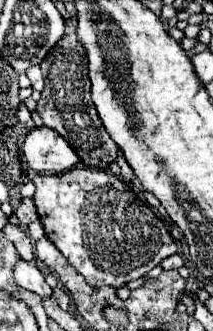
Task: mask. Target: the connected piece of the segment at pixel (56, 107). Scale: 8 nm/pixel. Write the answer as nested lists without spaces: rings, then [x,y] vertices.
[[[69,19],[65,25],[65,37],[49,51],[49,55],[41,63],[41,71],[45,77],[45,89],[37,103],[37,113],[43,119],[45,127],[55,129],[57,133],[61,133],[61,137],[65,137],[65,141],[73,147],[73,151],[79,155],[83,165],[103,169],[117,159],[119,149],[113,143],[113,139],[109,139],[109,133],[105,131],[95,111],[95,105],[91,101],[87,57],[85,57],[85,49],[75,37],[75,27],[77,23]]]

